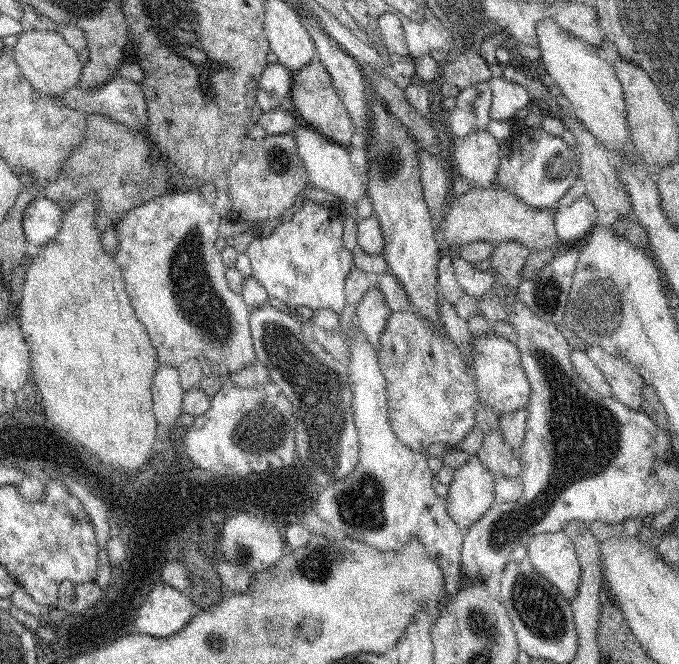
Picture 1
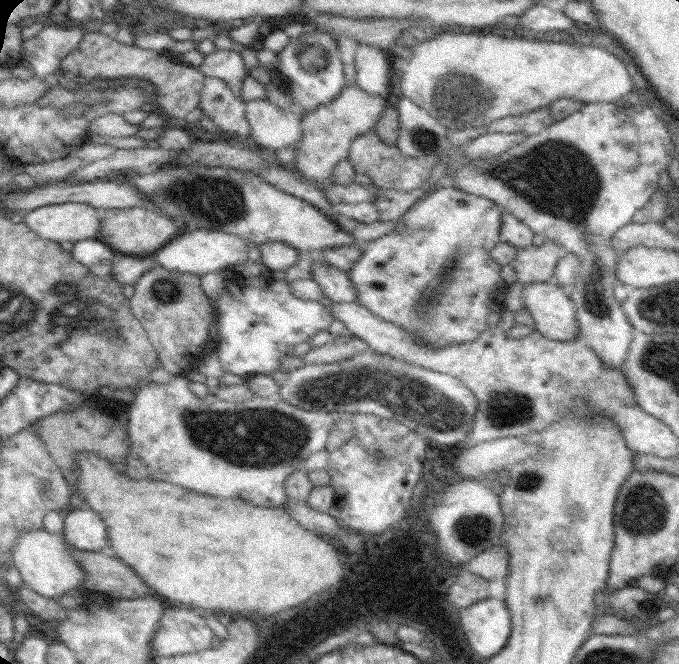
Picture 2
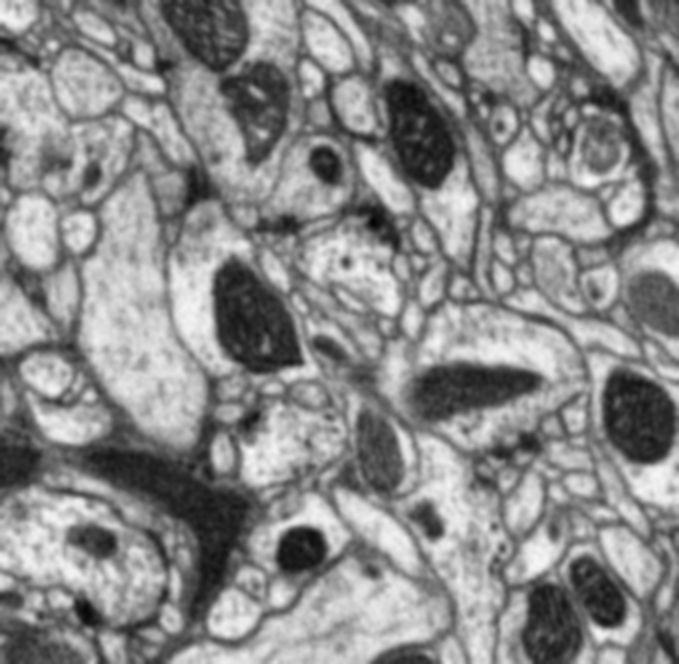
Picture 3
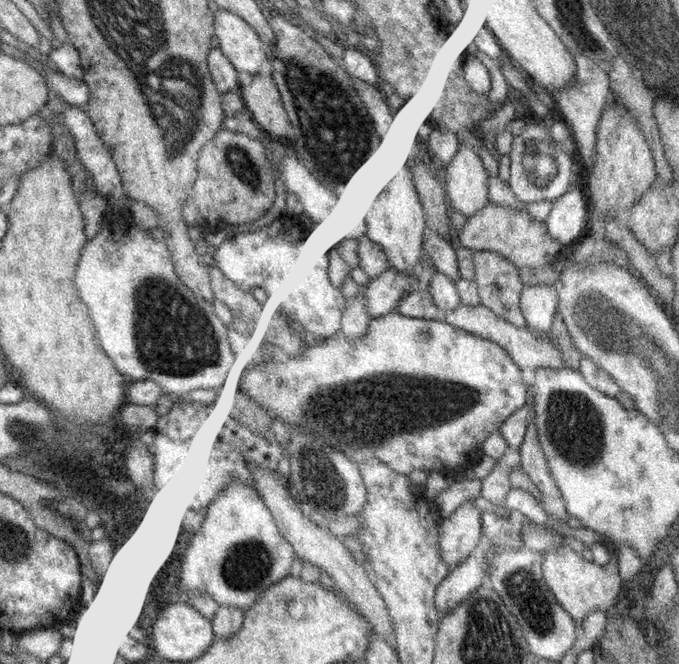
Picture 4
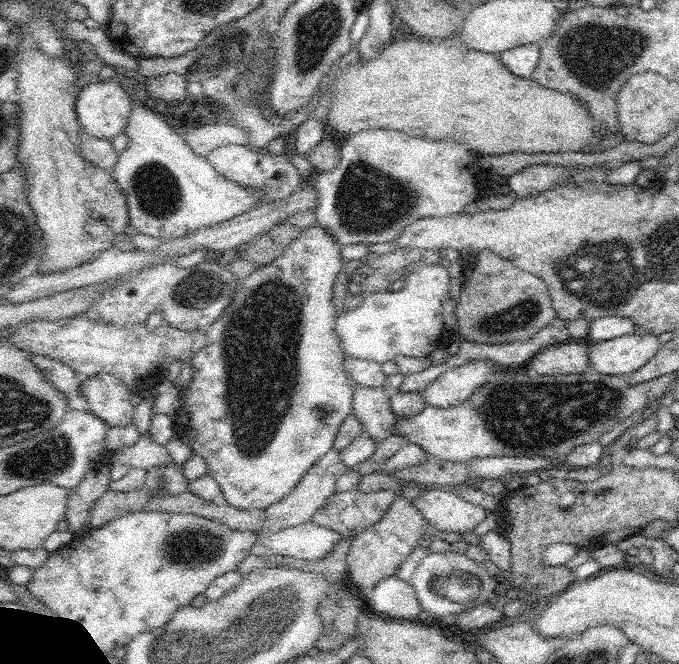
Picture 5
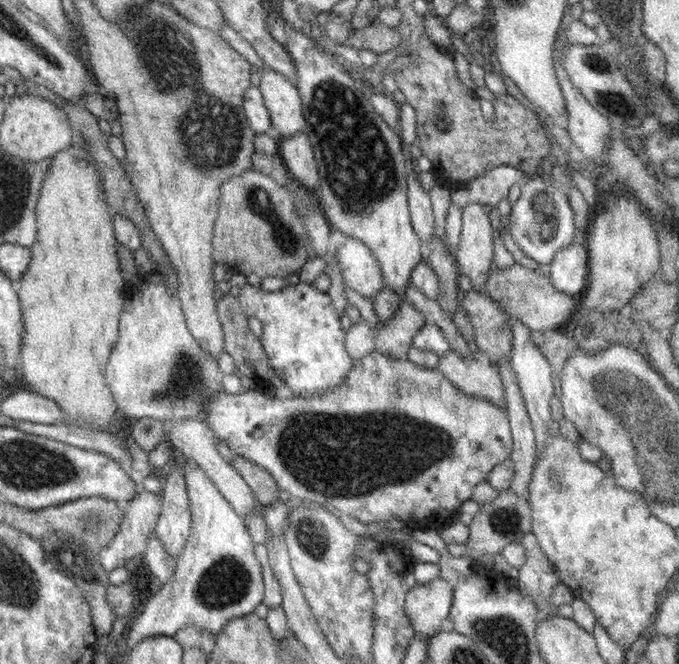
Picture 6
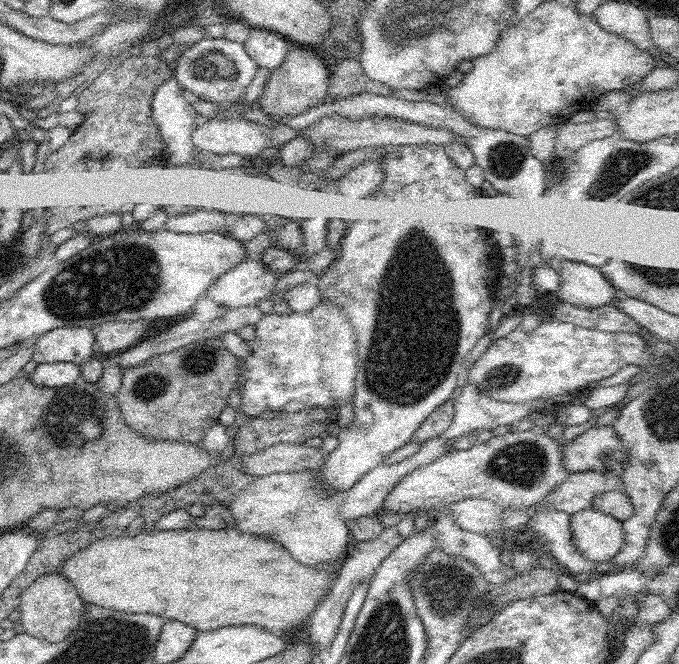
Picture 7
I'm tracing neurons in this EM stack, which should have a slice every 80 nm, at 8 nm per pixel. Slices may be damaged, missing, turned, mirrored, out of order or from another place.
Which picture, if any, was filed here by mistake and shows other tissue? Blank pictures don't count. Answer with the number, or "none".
none

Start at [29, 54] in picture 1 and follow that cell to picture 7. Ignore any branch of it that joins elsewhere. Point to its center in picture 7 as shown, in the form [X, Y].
[51, 606]

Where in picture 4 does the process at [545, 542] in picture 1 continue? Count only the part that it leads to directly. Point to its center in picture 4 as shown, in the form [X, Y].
[582, 588]

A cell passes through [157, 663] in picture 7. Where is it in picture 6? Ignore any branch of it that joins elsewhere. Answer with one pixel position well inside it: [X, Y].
[14, 260]

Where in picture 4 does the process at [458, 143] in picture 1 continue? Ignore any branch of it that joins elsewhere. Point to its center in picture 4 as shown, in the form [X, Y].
[466, 183]

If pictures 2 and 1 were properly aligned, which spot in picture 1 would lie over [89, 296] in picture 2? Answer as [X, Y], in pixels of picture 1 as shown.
[239, 100]

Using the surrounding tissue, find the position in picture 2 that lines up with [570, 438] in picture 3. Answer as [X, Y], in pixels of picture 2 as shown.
[533, 245]

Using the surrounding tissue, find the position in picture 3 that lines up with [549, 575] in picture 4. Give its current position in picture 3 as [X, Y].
[614, 561]

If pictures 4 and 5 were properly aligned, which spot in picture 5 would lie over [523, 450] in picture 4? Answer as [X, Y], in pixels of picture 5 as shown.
[182, 492]

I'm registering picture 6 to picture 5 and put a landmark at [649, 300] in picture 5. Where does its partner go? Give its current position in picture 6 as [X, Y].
[223, 85]

